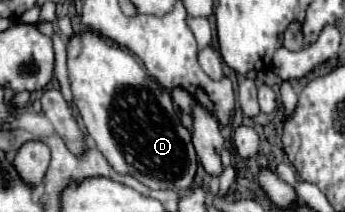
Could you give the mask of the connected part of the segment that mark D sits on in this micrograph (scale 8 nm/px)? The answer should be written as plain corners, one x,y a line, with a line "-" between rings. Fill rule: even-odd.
87,29
69,37
67,69
81,121
117,173
127,173
151,189
185,191
191,187
197,171
191,133
181,125
169,91
165,89
163,103
163,87
147,75
137,57

